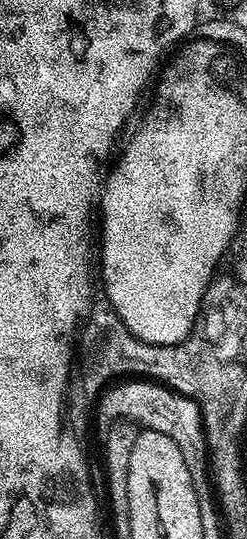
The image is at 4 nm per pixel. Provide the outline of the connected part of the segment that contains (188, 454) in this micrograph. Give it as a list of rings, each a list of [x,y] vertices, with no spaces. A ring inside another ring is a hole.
[[[121,381],[110,386],[108,393],[111,414],[122,415],[125,418],[122,420],[140,425],[144,430],[163,433],[171,437],[175,445],[179,445],[179,453],[183,453],[183,461],[187,461],[187,469],[191,469],[191,481],[199,497],[199,517],[203,518],[205,491],[211,486],[211,471],[207,466],[205,433],[201,426],[201,410],[197,407],[197,399],[186,399],[184,395],[156,381]]]

